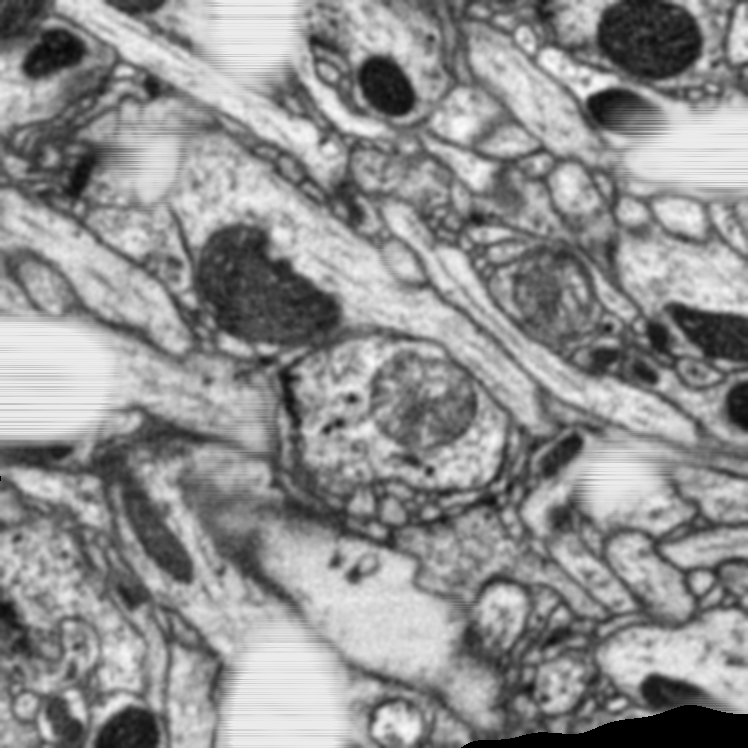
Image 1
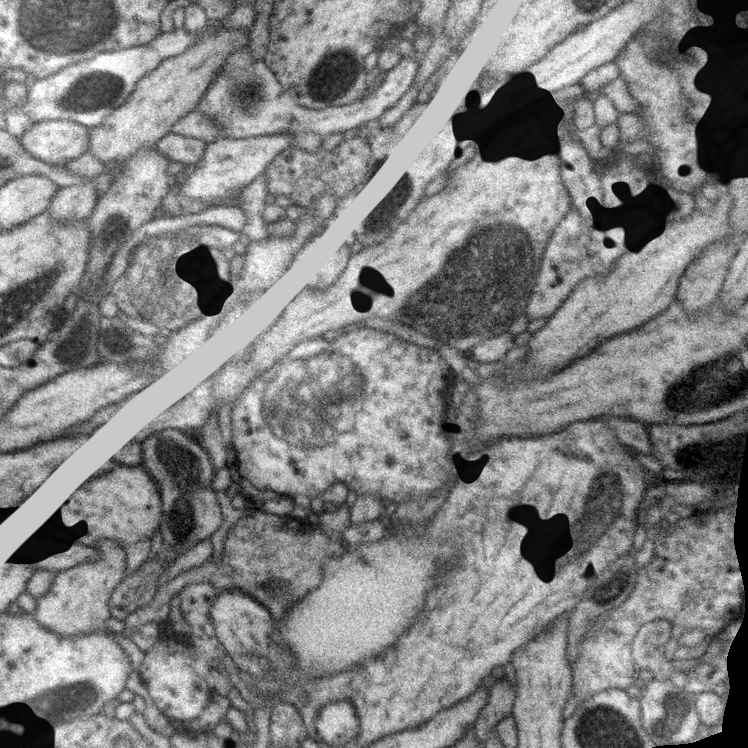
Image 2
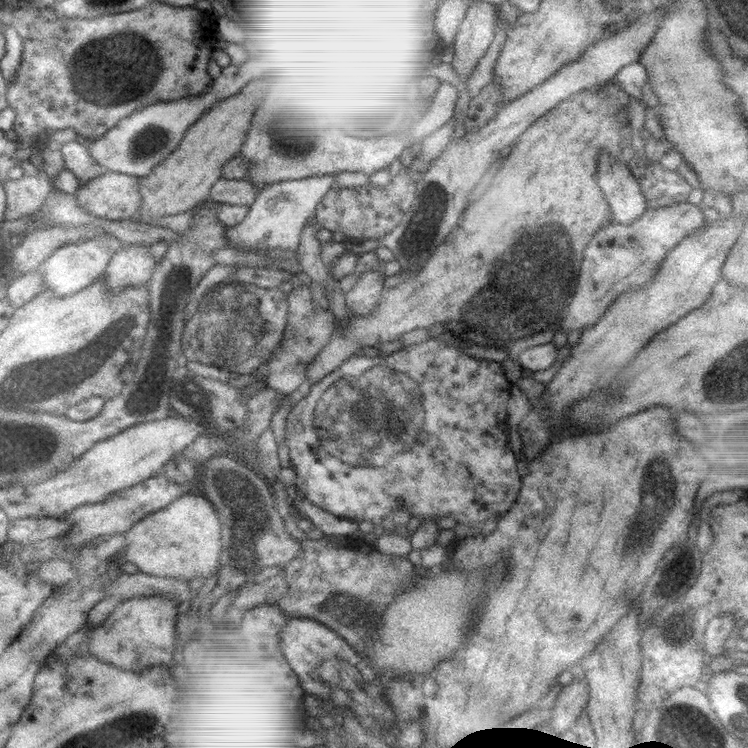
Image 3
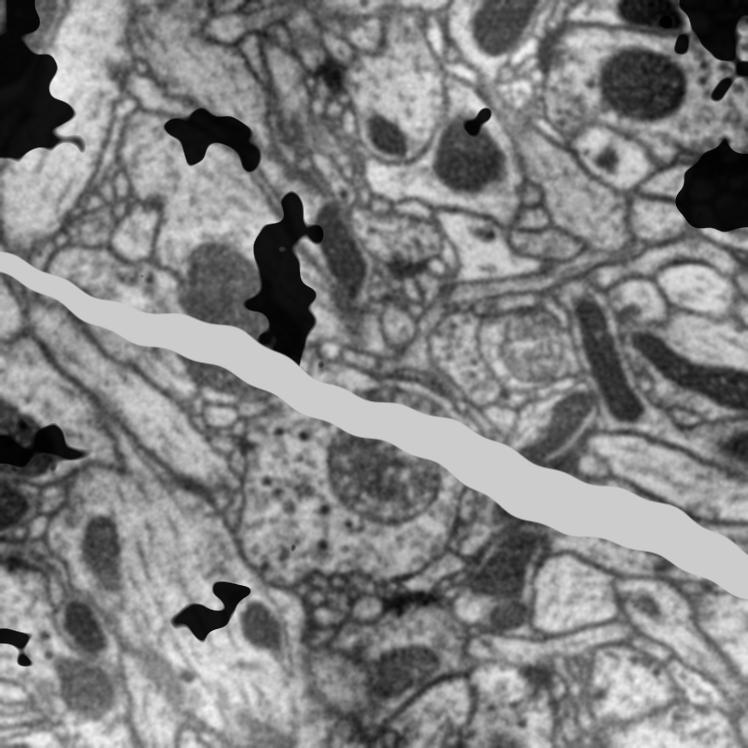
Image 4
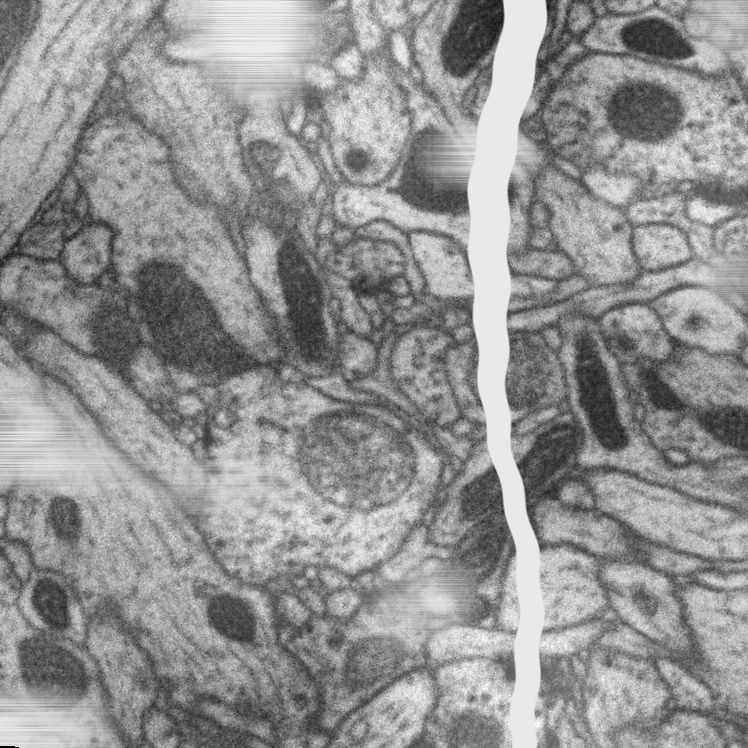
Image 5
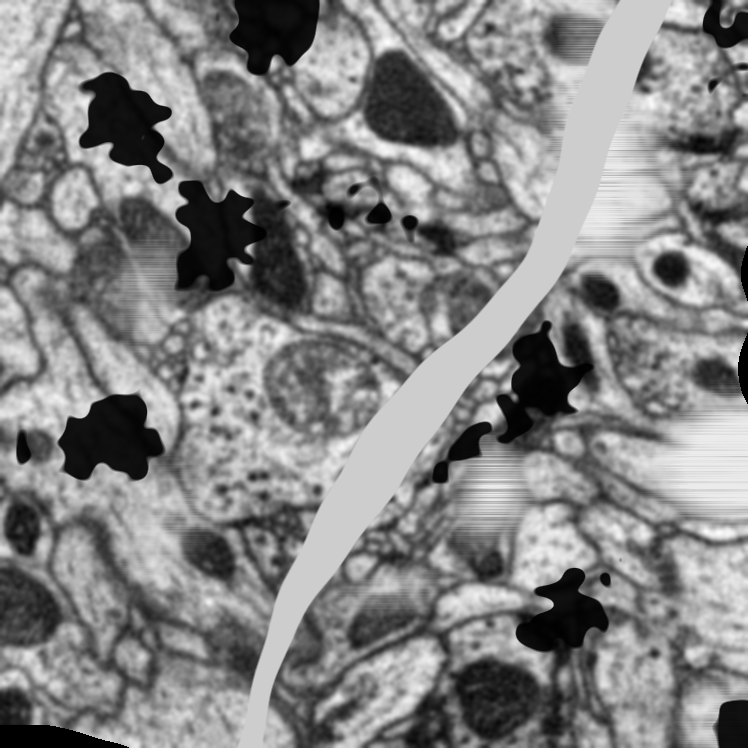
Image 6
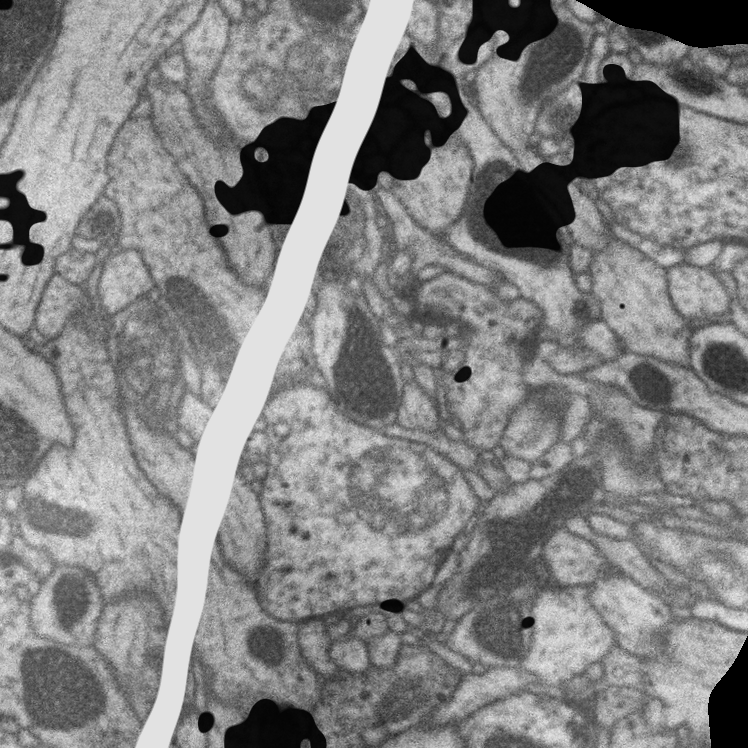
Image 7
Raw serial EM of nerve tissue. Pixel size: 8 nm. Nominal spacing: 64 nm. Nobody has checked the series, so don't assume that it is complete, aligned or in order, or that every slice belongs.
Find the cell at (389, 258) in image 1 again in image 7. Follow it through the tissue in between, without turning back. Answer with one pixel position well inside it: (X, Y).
(417, 412)

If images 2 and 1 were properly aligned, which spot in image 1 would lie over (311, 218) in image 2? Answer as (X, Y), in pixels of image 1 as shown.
(411, 230)

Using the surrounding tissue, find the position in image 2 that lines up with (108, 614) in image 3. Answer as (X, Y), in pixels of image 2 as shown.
(48, 583)

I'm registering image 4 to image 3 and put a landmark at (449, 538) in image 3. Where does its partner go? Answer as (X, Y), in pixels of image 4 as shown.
(311, 593)

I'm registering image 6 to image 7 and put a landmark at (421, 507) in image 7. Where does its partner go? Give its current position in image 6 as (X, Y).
(347, 404)

